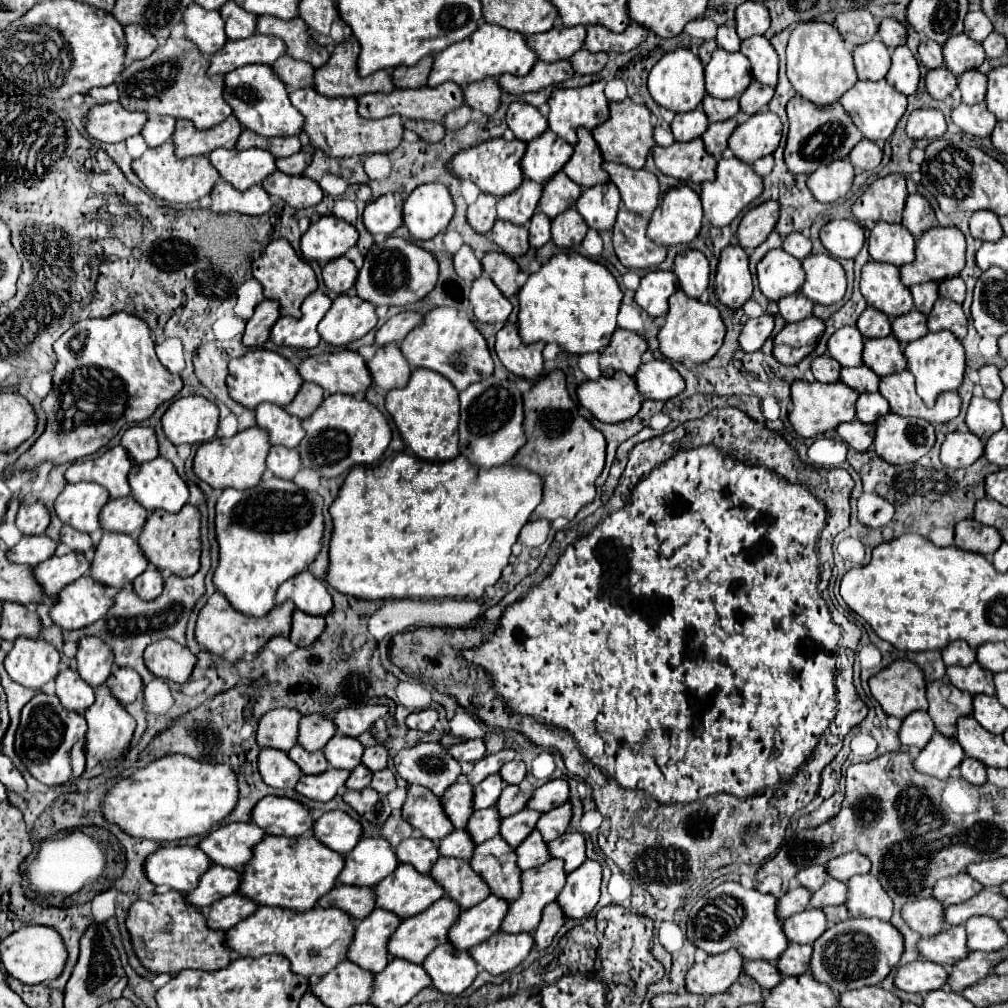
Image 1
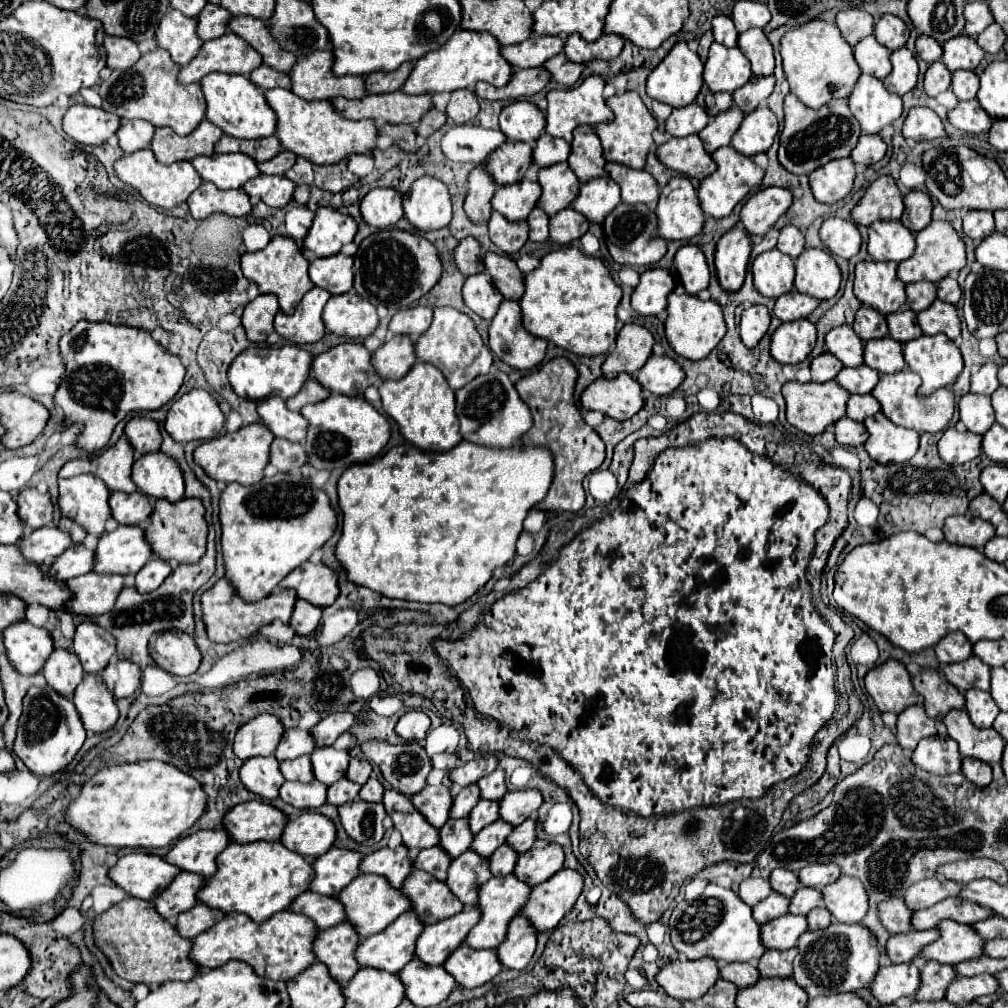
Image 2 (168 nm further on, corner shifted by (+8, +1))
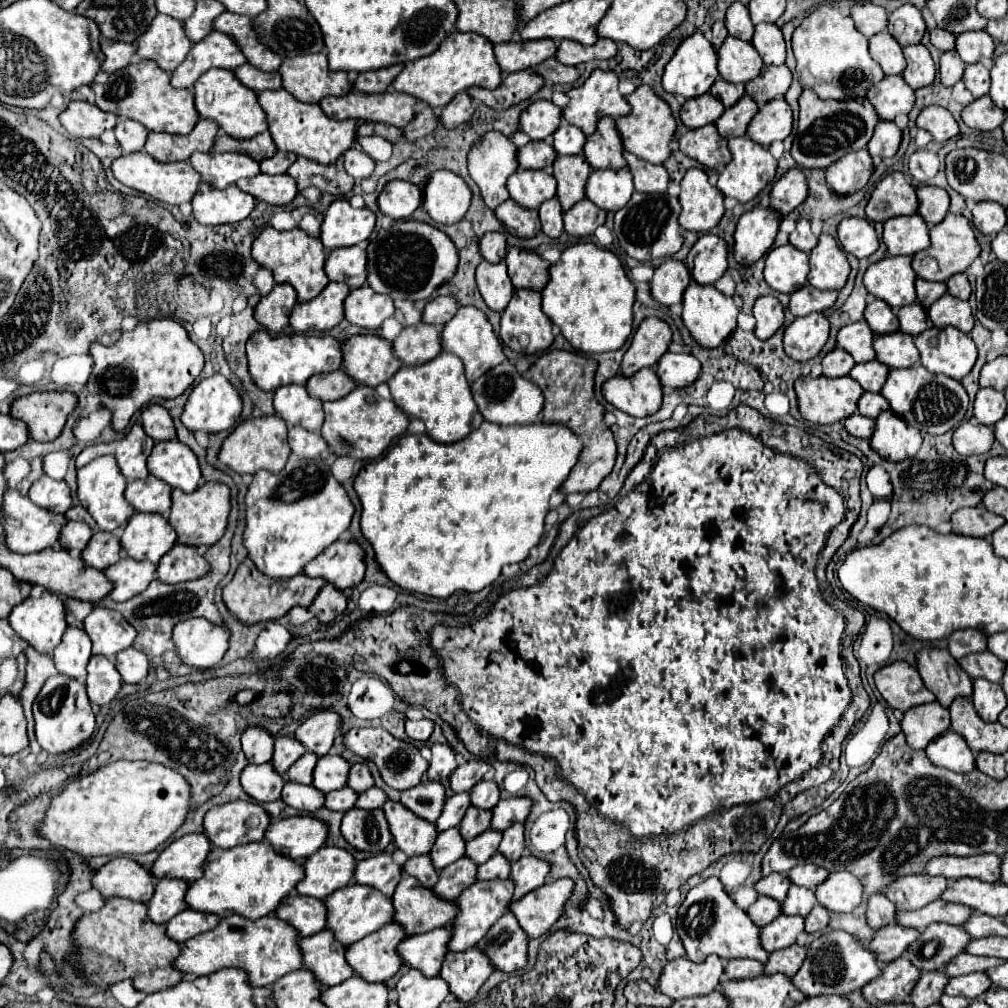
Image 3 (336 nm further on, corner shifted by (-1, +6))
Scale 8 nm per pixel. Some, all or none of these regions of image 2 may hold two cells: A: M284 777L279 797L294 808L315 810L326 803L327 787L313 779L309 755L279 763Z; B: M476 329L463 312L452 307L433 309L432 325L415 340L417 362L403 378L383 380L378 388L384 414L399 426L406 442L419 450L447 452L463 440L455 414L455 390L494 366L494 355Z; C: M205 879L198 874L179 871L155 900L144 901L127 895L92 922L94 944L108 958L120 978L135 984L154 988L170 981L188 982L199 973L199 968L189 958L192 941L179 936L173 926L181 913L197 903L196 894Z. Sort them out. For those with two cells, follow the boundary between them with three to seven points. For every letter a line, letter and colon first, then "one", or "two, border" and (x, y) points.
A: two, border (313, 780), (305, 783), (296, 780), (284, 781)
B: two, border (417, 361), (429, 362), (435, 365), (454, 391)
C: two, border (151, 901), (153, 909), (163, 919), (172, 923)

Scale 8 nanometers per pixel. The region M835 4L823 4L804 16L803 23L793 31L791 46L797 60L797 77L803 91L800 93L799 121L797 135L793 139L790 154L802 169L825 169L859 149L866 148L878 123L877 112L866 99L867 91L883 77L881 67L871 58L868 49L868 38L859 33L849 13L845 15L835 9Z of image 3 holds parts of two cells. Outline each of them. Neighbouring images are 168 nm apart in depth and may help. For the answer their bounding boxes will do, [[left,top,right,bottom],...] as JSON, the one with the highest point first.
[[791,4,886,101],[790,89,878,169]]

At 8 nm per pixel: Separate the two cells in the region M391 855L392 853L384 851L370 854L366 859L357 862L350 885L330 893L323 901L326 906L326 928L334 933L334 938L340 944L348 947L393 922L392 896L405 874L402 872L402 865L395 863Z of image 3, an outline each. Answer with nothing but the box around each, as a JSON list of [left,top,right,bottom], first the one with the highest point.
[[352,851,405,898],[323,882,393,947]]

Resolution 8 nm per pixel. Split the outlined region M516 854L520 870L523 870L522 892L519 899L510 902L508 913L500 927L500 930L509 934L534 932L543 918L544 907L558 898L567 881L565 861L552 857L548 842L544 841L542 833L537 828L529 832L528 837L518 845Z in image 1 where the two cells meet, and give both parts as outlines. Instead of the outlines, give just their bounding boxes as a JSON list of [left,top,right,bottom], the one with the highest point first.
[[516,828,552,870],[500,857,567,934]]

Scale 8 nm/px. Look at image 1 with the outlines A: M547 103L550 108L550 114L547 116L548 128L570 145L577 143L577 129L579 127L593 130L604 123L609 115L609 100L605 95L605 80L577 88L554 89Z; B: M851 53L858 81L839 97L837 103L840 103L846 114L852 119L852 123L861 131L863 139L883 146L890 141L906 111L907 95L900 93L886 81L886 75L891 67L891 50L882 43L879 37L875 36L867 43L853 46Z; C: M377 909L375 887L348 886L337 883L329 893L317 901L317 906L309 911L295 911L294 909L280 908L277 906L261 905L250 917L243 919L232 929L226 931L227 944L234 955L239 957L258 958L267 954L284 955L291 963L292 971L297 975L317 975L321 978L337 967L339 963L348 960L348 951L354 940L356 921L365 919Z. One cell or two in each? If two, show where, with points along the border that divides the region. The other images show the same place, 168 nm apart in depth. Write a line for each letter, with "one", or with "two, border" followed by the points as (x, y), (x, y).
A: one
B: two, border (885, 78), (872, 81), (858, 80)
C: two, border (317, 906), (336, 906), (341, 910), (345, 910), (356, 920)

